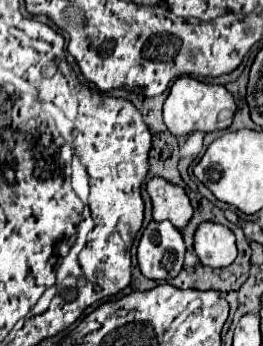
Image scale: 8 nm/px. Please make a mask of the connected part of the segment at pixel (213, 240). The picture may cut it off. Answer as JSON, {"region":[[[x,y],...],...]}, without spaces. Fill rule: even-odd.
{"region":[[[202,223],[194,235],[194,251],[202,265],[212,269],[228,267],[236,259],[234,233],[218,223]]]}

